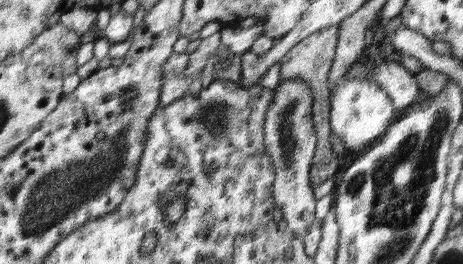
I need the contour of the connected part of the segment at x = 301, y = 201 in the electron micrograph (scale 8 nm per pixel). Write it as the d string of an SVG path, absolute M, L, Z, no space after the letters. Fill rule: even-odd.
M302 79L280 80L279 86L273 90L274 99L270 101L270 108L266 110L264 142L267 146L268 158L273 160L274 183L272 184L273 200L280 208L280 215L286 219L287 229L295 234L295 238L304 238L310 231L310 226L315 222L315 204L313 187L310 187L310 170L312 159L317 145L317 134L314 128L312 104L314 93L311 86Z

